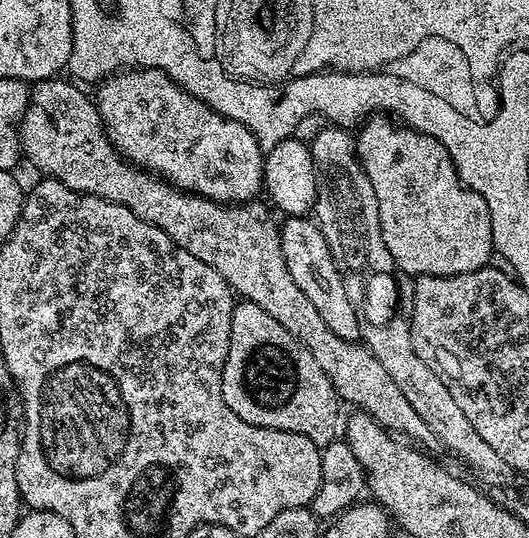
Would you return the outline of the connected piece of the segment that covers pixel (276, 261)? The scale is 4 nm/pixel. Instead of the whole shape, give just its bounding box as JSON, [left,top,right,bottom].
[17,79,439,450]

